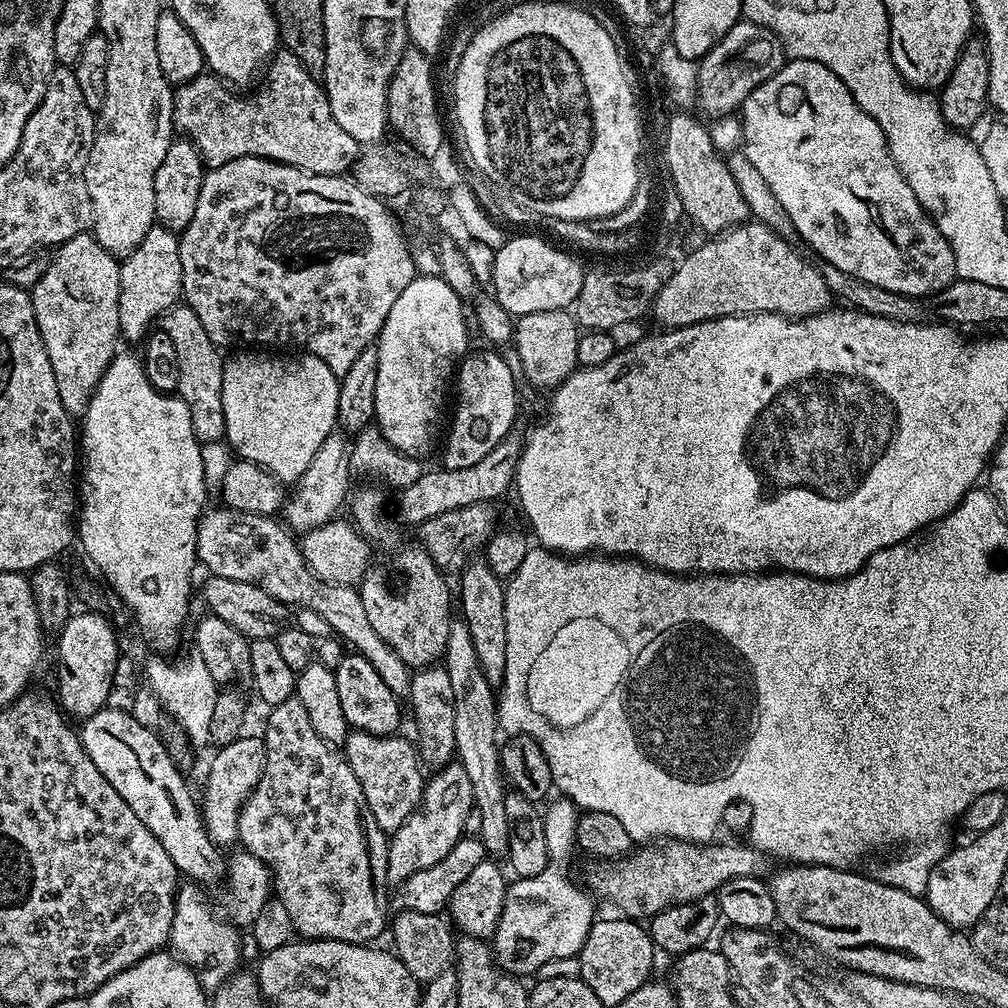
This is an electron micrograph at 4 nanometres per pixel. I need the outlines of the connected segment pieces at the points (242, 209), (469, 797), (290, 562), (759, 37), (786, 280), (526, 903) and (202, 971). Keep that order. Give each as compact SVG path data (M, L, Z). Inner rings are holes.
M257 156L238 158L234 162L226 162L226 166L205 171L202 190L198 194L198 206L194 206L194 218L190 218L190 226L179 233L180 257L182 258L182 293L183 299L192 307L194 314L202 321L206 334L210 334L210 342L227 350L231 344L236 346L268 346L264 344L293 344L309 356L322 358L330 370L339 378L350 370L358 354L362 350L373 347L379 337L382 326L390 314L390 306L398 302L398 294L410 286L418 273L412 261L412 249L409 242L404 241L400 228L394 217L379 196L372 196L362 190L355 179L343 176L327 176L307 172L305 168L295 168L289 164L279 164L276 160L267 160Z
M453 760L432 776L425 781L420 807L388 841L388 879L393 885L403 885L412 874L438 864L465 835L466 819L475 811L473 786L460 761Z
M227 506L219 507L213 512L212 509L205 511L197 523L196 554L199 563L203 567L205 564L211 575L257 584L279 604L314 610L330 624L333 633L354 650L355 655L366 658L366 662L378 670L378 678L390 686L394 695L407 697L413 669L402 662L402 658L398 658L382 638L378 638L374 626L370 626L370 617L362 606L359 591L350 584L327 584L318 579L310 566L306 566L297 537L279 519L239 512Z
M741 19L699 60L695 103L709 118L733 115L743 109L748 95L785 63L786 53L782 42L770 29Z
M745 222L713 235L698 250L685 255L677 268L671 269L667 282L654 298L650 316L660 326L671 330L701 324L703 320L717 320L723 316L756 316L760 312L769 312L775 316L803 318L829 311L834 297L819 267L803 260L792 247L789 241L783 240L777 232L759 222Z
M559 799L549 808L543 809L548 851L546 870L542 870L542 874L530 878L526 883L516 882L511 885L511 894L506 898L502 918L496 927L494 937L496 963L505 972L517 978L525 978L524 976L530 975L531 972L532 975L539 973L546 962L576 956L586 942L586 934L593 926L588 920L588 903L593 901L593 897L587 891L584 893L568 877L572 848L574 852L577 847L578 809L571 800ZM528 892L532 895L532 900L528 897Z
M184 882L176 889L176 913L172 929L168 935L171 951L183 960L200 979L205 993L211 994L241 967L240 936L237 925L227 919L219 920L208 909L204 901L201 885L196 882Z

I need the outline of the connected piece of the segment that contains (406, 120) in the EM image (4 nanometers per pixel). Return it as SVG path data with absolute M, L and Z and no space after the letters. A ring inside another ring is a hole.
M409 47L388 84L388 123L420 156L436 156L444 144L444 124L436 105L436 88L432 85L433 61L418 49Z

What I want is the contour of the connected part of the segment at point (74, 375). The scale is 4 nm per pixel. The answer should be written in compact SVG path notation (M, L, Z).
M81 234L70 238L55 249L56 257L41 271L30 289L34 318L54 370L54 382L58 382L58 398L66 406L69 416L83 417L90 398L95 394L102 374L118 354L116 343L121 343L118 322L118 294L120 293L121 261L109 254L91 234Z

